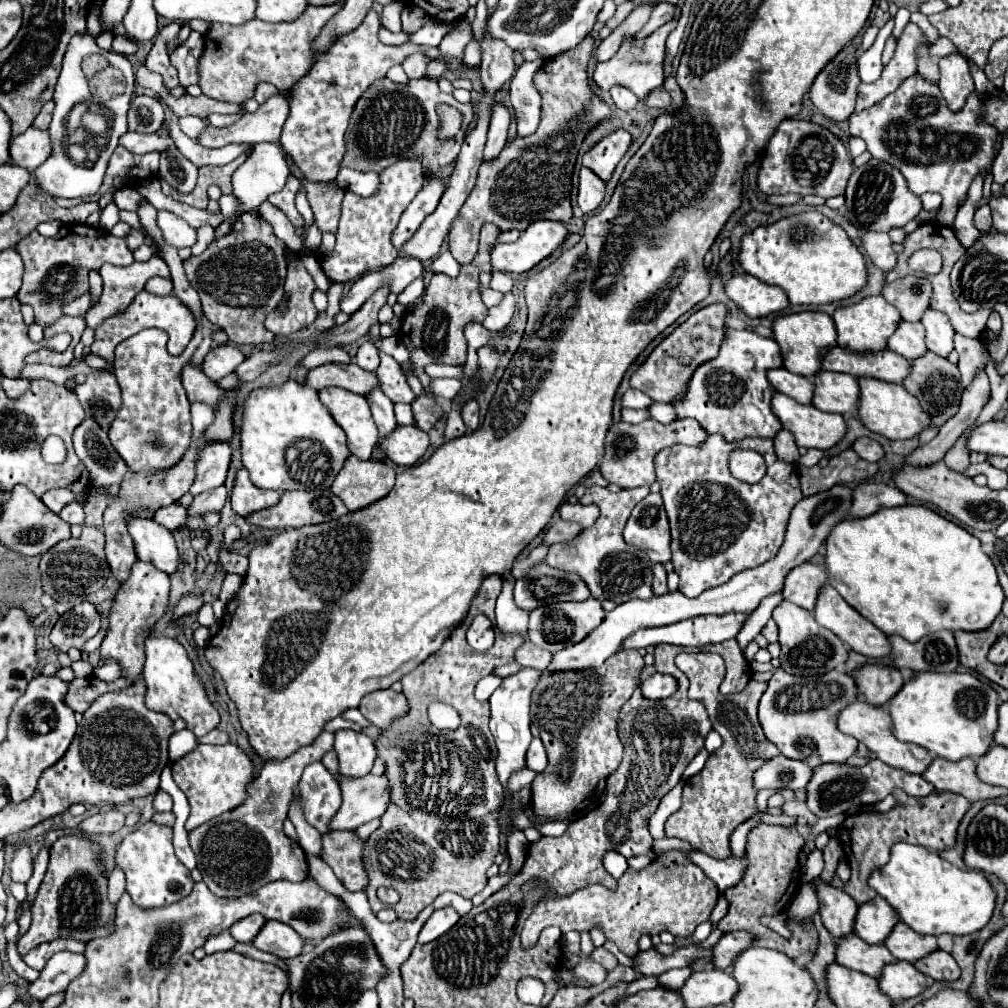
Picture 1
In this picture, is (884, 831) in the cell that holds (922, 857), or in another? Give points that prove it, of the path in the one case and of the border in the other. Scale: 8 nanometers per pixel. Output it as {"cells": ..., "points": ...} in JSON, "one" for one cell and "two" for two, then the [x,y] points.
{"cells":"two","points":[[873,872],[887,864],[890,860],[891,848],[899,842],[924,846],[939,853]]}

